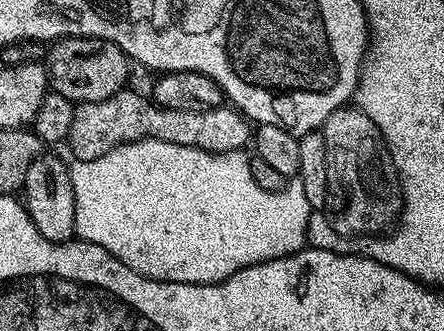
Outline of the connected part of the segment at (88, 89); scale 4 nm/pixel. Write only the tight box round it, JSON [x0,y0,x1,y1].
[45,37,133,105]

